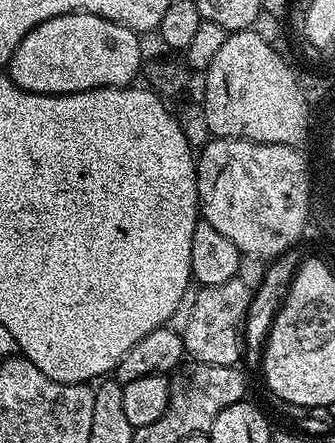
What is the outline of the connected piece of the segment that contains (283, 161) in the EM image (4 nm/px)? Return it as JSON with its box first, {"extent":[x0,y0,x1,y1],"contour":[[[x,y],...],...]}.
{"extent":[196,138,308,258],"contour":[[[227,138],[209,141],[201,152],[199,149],[196,161],[196,199],[203,223],[214,226],[218,234],[226,234],[245,256],[267,258],[271,252],[279,252],[300,232],[304,221],[308,198],[304,164],[289,148],[256,148],[255,145],[231,143]]]}

